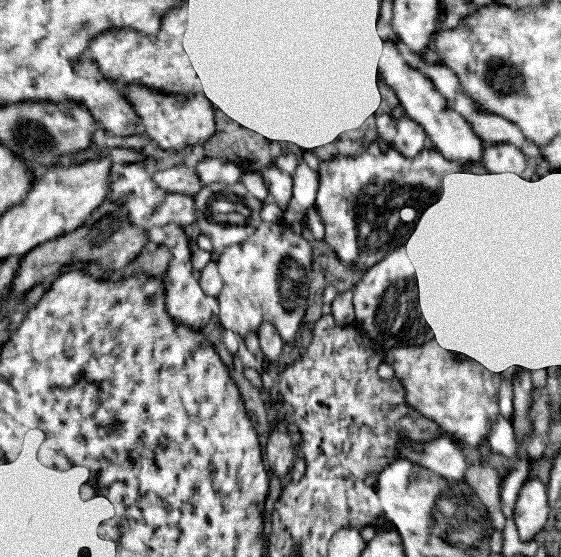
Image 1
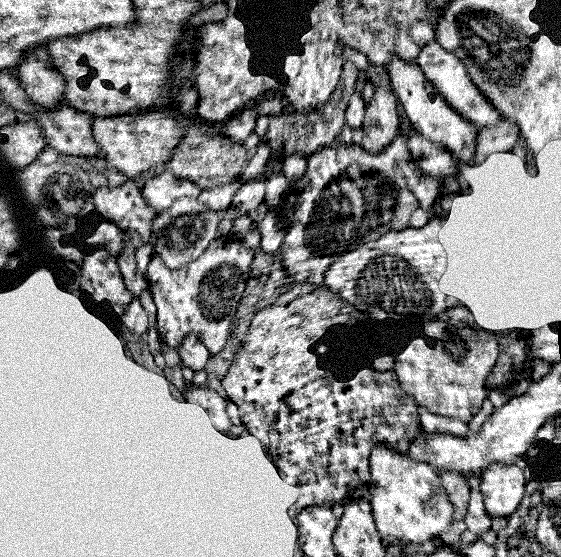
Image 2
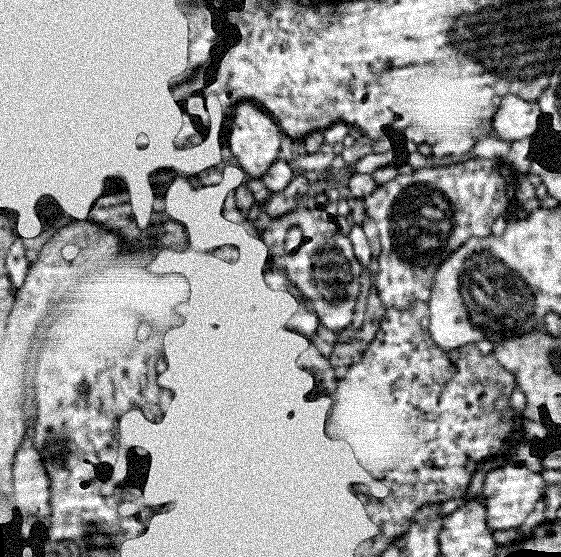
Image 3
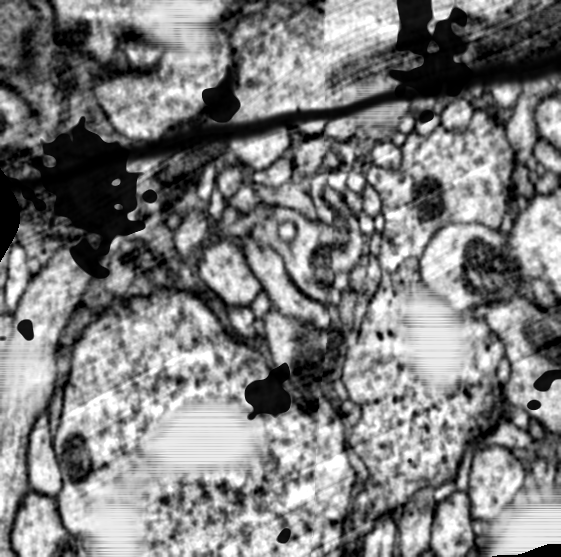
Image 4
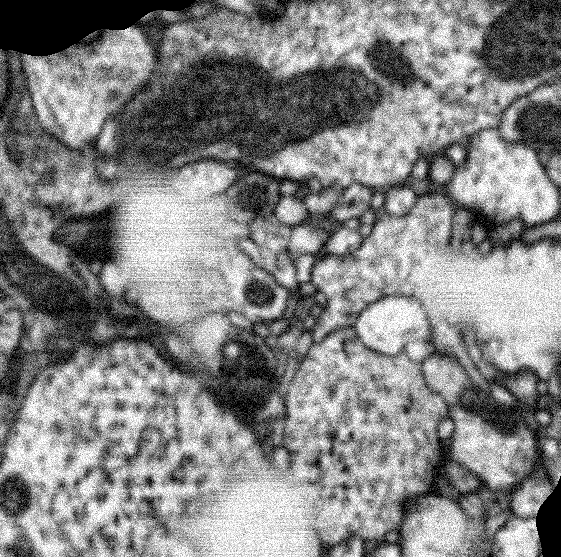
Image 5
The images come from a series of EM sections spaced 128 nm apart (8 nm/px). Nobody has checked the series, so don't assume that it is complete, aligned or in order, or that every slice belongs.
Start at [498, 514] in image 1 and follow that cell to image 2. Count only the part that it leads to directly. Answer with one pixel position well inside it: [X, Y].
[457, 488]

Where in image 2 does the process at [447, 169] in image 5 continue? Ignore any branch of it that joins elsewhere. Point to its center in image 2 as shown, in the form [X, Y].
[445, 72]

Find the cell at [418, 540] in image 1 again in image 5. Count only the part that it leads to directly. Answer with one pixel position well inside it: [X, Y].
[435, 526]

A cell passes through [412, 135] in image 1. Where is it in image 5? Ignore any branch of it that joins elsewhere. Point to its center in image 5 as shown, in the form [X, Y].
[399, 200]

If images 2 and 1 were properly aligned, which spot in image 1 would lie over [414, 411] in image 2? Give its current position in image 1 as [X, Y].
[429, 425]

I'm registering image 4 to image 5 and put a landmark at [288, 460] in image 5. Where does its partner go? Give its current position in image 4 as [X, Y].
[361, 407]

